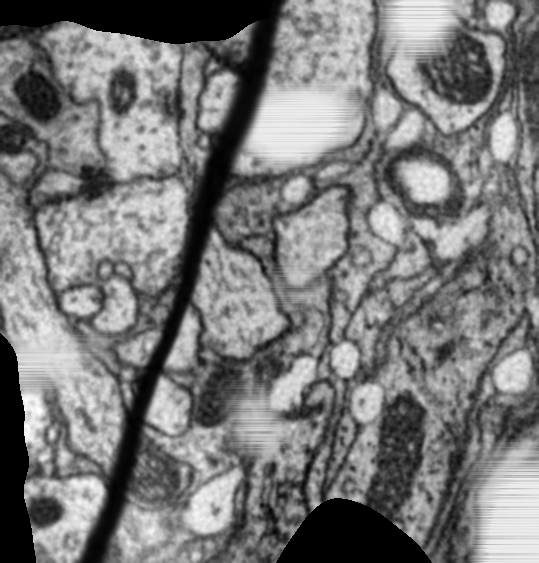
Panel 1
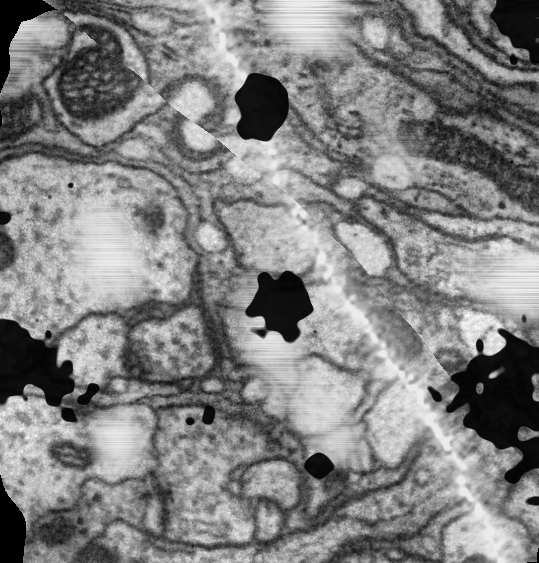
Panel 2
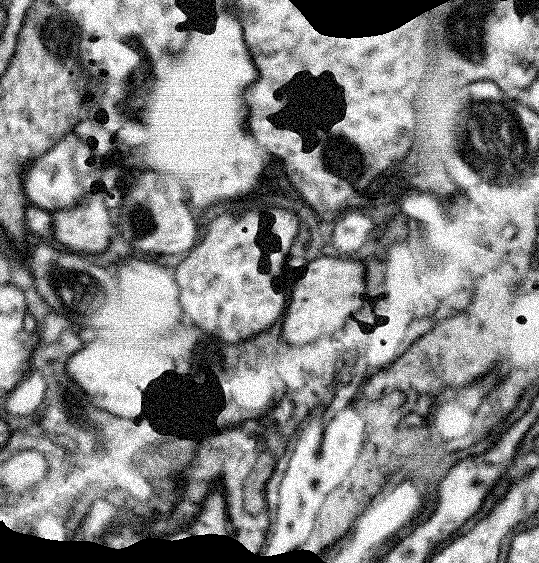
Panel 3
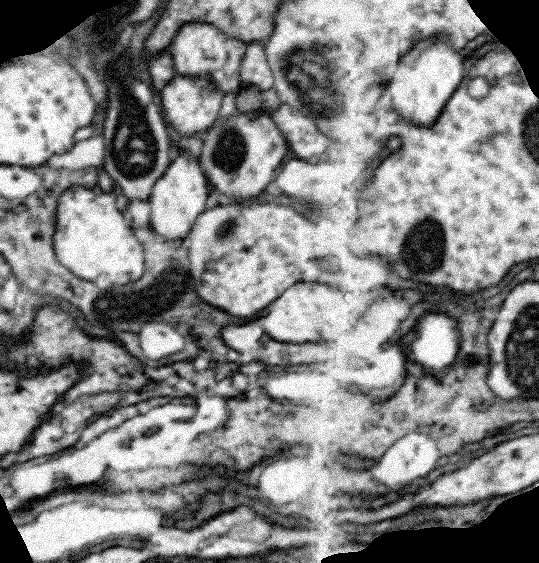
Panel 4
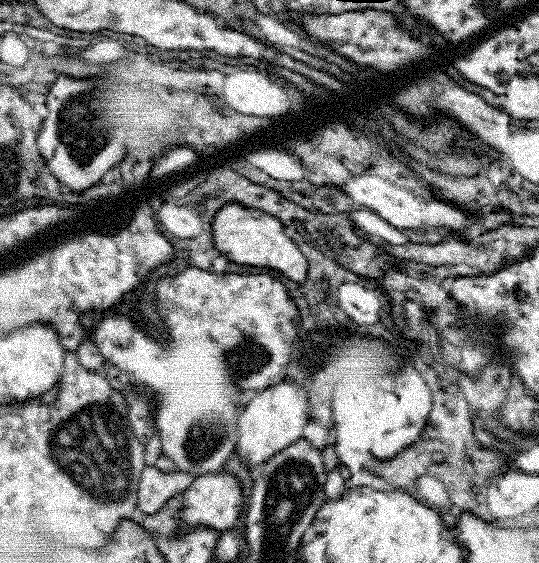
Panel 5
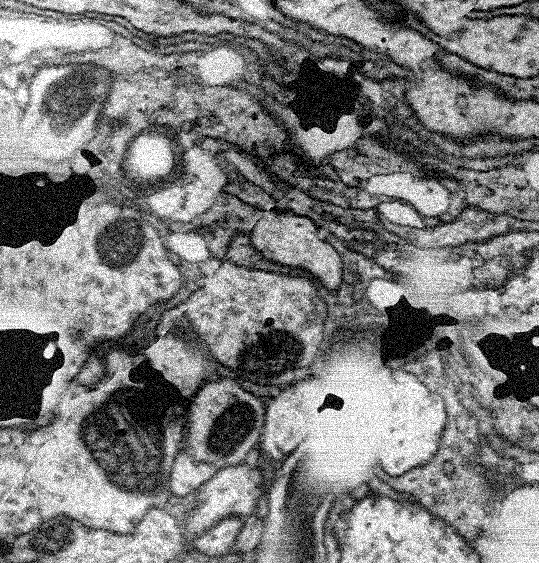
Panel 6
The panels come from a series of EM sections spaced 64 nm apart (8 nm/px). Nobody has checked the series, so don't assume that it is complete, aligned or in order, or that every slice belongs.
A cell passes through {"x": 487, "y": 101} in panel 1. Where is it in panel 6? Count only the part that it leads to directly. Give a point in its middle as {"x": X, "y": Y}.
{"x": 62, "y": 117}

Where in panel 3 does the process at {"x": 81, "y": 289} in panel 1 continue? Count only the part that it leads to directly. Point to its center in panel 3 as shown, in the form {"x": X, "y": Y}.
{"x": 39, "y": 221}

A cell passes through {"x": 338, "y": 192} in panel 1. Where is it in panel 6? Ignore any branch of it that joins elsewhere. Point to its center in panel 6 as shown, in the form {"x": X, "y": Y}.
{"x": 281, "y": 238}

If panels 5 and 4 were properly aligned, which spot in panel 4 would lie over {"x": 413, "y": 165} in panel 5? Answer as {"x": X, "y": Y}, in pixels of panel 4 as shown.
{"x": 192, "y": 456}

